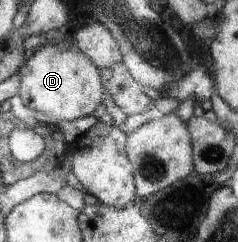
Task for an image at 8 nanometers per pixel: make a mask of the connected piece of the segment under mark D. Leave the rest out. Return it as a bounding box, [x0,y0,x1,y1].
[17,44,105,124]

